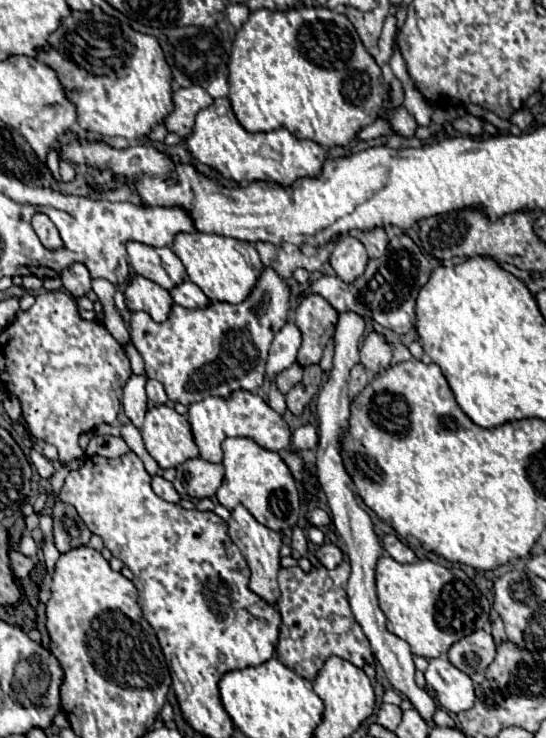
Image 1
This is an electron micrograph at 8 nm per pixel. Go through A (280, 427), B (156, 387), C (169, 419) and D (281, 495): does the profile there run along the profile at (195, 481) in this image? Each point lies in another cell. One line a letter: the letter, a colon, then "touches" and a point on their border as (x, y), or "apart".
A: touches (209, 460)
B: apart
C: touches (186, 460)
D: touches (221, 479)

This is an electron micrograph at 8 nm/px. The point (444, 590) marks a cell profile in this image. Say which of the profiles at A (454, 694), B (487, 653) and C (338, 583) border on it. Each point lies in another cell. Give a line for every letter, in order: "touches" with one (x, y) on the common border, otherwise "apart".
A: touches (436, 656)
B: touches (461, 638)
C: apart

